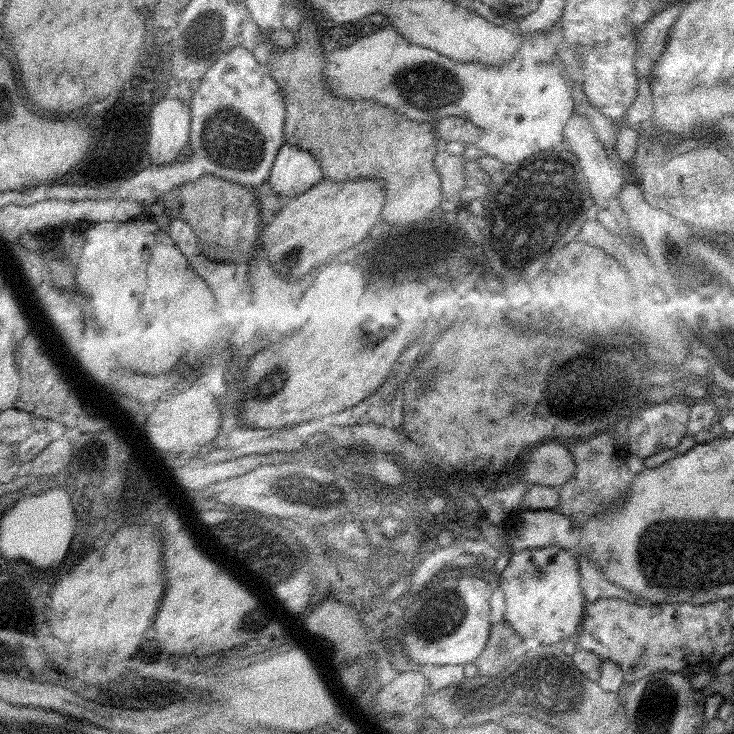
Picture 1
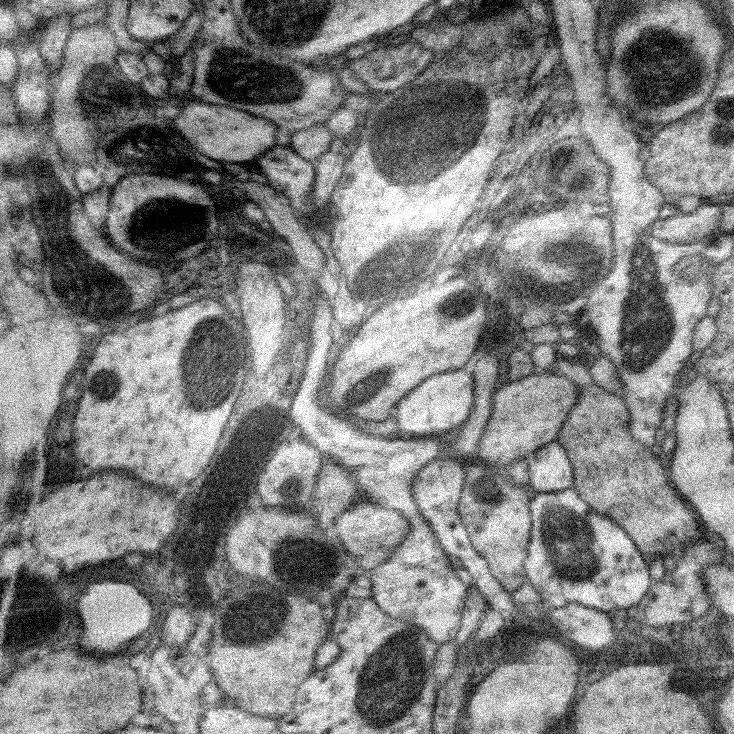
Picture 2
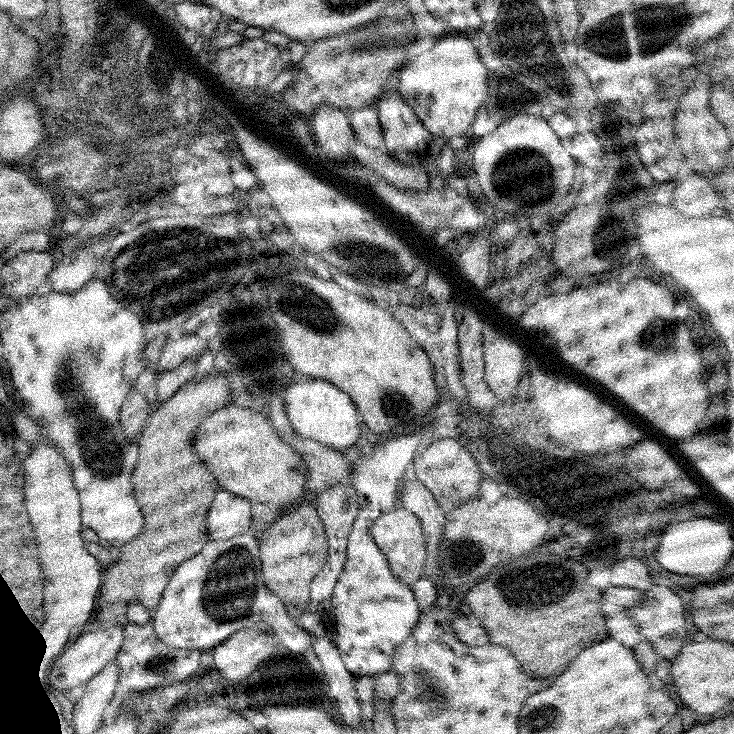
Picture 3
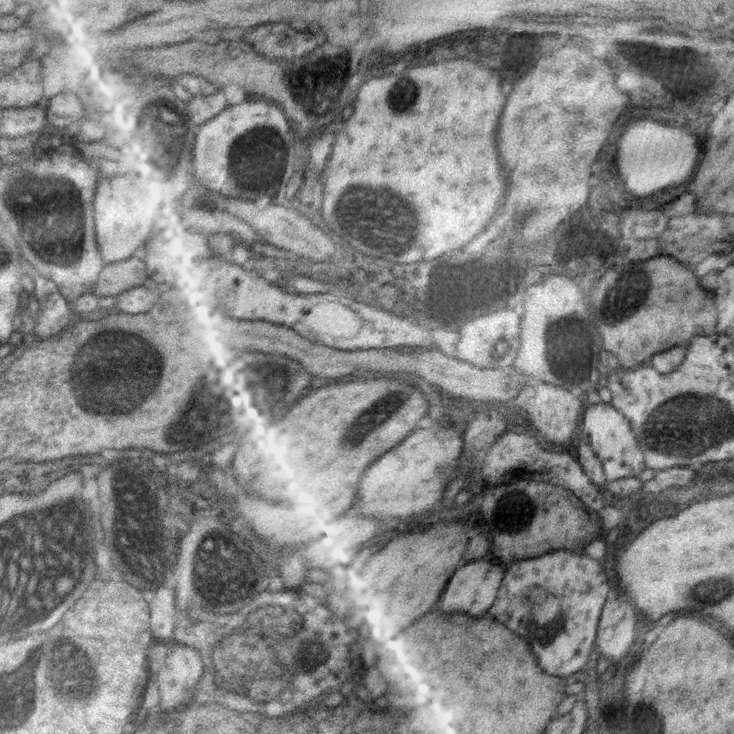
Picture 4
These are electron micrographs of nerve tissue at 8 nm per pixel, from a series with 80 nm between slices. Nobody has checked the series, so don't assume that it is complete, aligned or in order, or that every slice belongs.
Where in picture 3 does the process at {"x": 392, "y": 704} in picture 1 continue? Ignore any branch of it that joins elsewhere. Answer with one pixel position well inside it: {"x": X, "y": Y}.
{"x": 583, "y": 147}

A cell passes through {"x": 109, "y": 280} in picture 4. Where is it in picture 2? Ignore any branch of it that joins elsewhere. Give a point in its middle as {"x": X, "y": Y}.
{"x": 310, "y": 144}

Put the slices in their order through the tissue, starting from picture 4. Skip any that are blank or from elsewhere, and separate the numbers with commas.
4, 2, 3, 1

